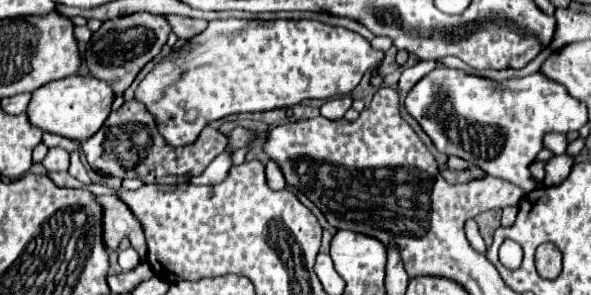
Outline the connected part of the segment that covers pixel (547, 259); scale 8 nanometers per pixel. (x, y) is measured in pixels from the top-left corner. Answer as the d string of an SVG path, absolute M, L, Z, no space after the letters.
M541 244L535 252L535 266L541 278L557 278L561 274L561 252L553 244Z

